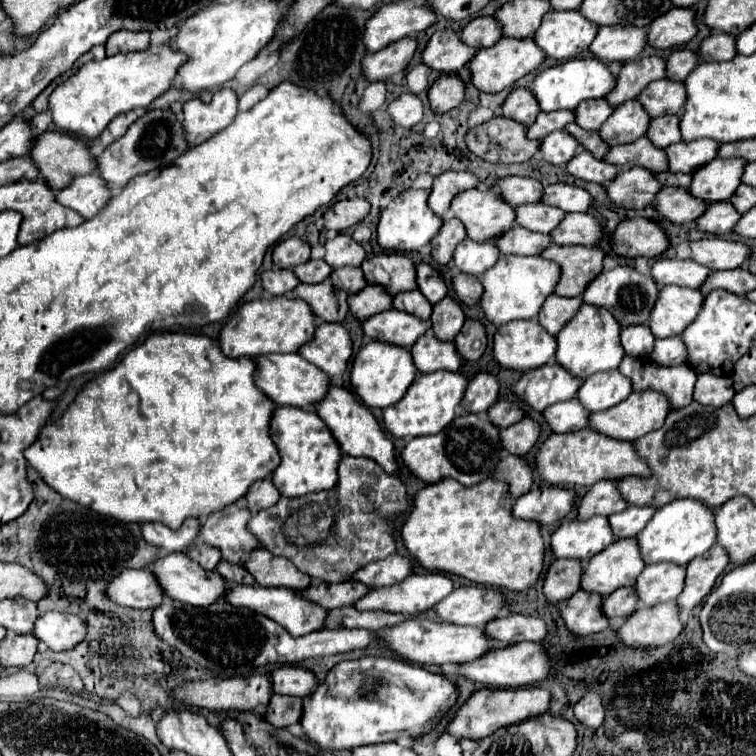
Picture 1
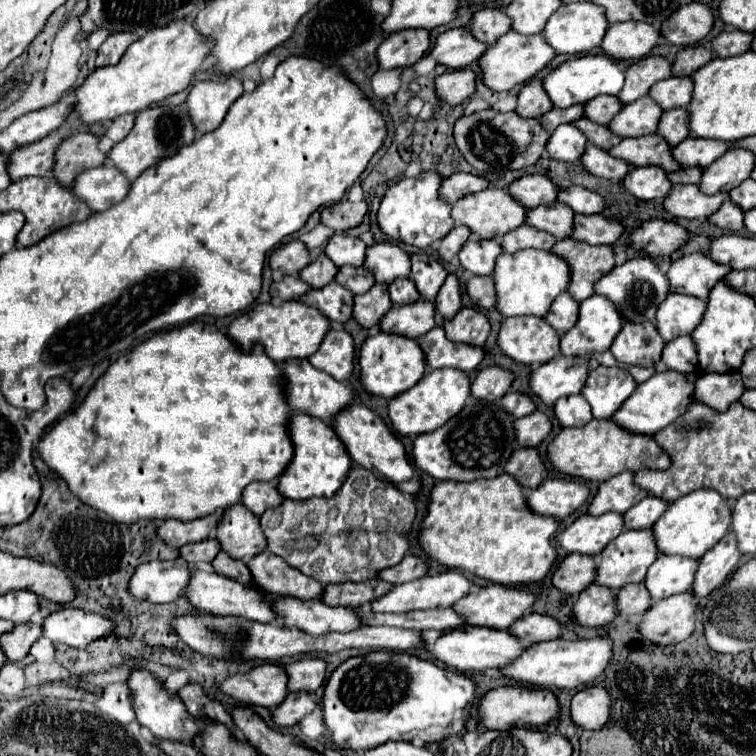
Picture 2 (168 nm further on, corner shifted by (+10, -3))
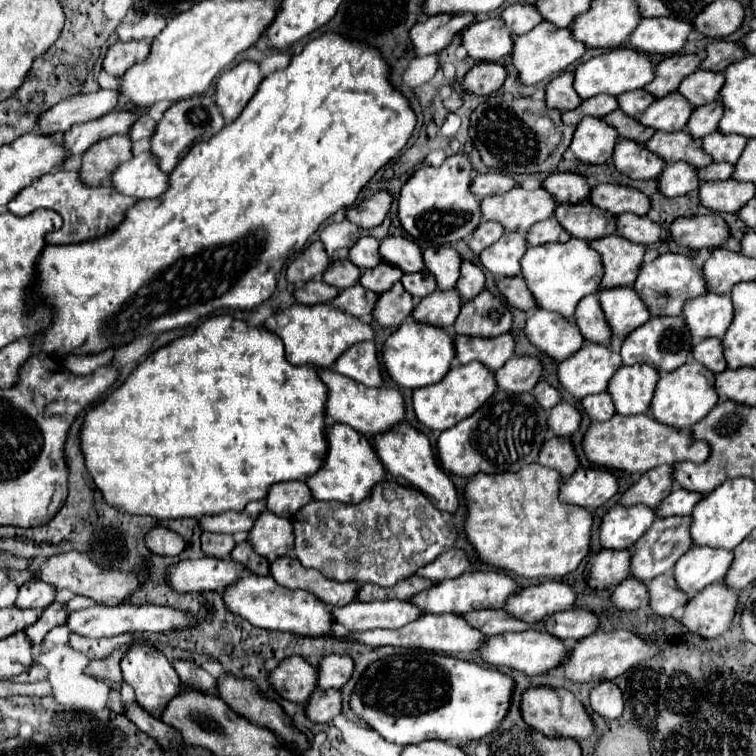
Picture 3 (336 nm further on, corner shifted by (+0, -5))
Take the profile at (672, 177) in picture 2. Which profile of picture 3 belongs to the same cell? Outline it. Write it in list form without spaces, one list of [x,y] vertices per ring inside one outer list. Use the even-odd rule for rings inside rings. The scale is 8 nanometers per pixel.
[[[712,163],[712,165],[700,169],[700,177],[702,177],[702,181],[730,179],[732,173],[734,173],[734,165],[730,165],[730,163]]]

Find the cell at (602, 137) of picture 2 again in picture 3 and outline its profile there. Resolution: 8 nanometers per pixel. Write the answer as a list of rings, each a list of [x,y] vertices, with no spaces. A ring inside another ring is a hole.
[[[616,109],[614,113],[608,113],[608,115],[604,117],[604,121],[608,121],[610,125],[614,125],[614,127],[618,129],[620,137],[628,137],[628,139],[640,141],[640,143],[648,141],[648,139],[656,133],[656,129],[644,127],[642,123],[638,123],[634,117],[628,117],[628,115],[626,115],[624,111],[620,111],[620,109]]]

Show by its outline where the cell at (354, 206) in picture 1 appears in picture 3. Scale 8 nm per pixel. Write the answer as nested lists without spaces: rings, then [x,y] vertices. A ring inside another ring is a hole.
[[[380,191],[380,193],[372,195],[368,201],[360,203],[358,207],[348,209],[346,219],[356,223],[360,229],[372,229],[384,221],[384,217],[390,211],[392,201],[394,201],[394,197],[388,191]]]

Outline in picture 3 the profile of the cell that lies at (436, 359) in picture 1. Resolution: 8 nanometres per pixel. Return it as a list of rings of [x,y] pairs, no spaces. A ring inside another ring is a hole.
[[[510,333],[482,339],[470,335],[456,335],[456,361],[480,361],[488,369],[498,371],[514,355],[514,337]]]

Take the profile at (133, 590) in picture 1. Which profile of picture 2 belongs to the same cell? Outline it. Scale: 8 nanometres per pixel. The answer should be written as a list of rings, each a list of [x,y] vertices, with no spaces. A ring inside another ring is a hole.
[[[150,561],[136,567],[128,583],[128,593],[140,601],[170,603],[178,599],[188,581],[186,563]]]

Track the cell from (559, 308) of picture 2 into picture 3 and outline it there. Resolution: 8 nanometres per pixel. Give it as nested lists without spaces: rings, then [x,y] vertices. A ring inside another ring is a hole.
[[[590,295],[590,297],[584,297],[580,303],[578,303],[578,313],[574,315],[582,335],[586,341],[590,343],[600,343],[600,345],[610,345],[614,333],[604,317],[604,311],[600,307],[600,301],[598,301],[598,295]]]

